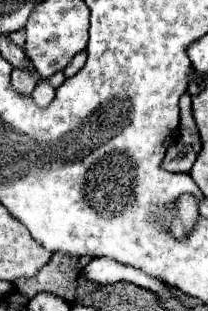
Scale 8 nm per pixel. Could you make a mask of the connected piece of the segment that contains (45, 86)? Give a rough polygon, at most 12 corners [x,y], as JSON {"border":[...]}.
{"border":[[48,79],[36,83],[32,91],[40,107],[54,99],[54,87]]}

